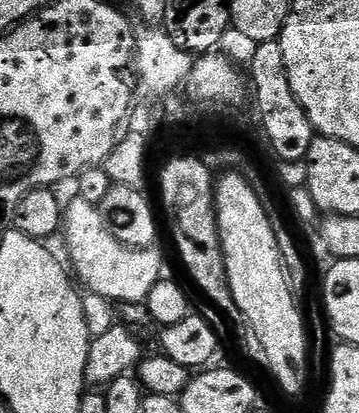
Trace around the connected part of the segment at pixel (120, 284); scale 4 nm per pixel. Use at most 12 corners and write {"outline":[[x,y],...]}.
{"outline":[[79,196],[62,234],[91,293],[147,301],[161,281],[159,249],[133,250]]}

